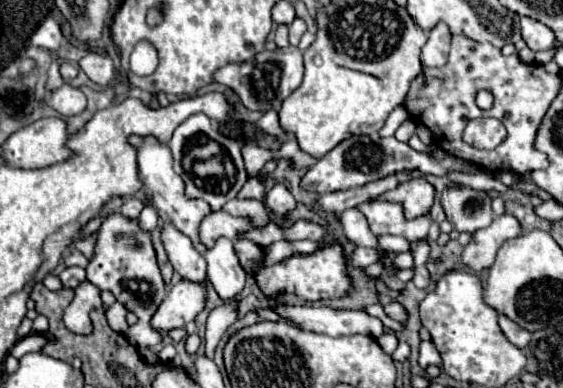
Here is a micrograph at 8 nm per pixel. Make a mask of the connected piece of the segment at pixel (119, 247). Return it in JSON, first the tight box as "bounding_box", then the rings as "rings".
{"bounding_box":[87,213,165,347],"rings":[[[113,213],[103,221],[101,229],[97,231],[95,257],[87,265],[87,281],[91,281],[101,291],[111,291],[119,303],[137,315],[139,321],[125,333],[135,347],[153,347],[163,339],[149,321],[165,297],[165,283],[161,279],[151,237],[139,229],[137,221],[125,219],[121,213]]]}

